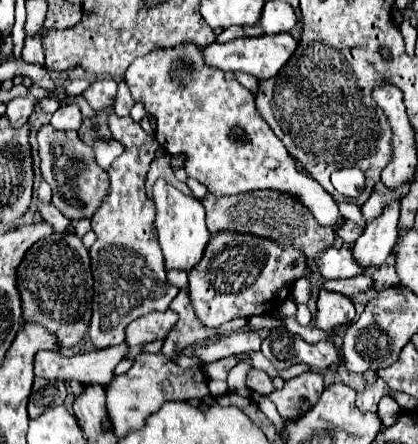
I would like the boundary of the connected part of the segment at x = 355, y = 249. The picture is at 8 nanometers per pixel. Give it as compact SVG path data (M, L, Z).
M392 202L382 216L368 222L364 234L352 246L352 258L358 266L372 270L382 266L390 258L390 250L398 236L398 212L400 202Z

